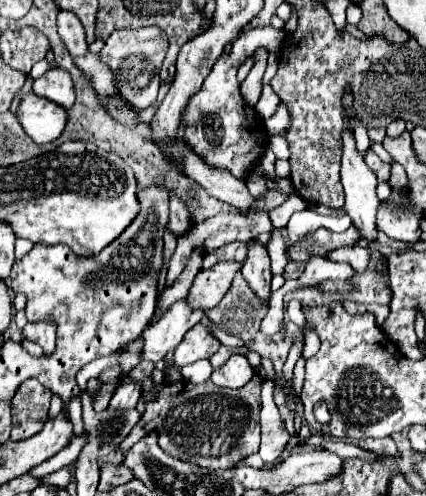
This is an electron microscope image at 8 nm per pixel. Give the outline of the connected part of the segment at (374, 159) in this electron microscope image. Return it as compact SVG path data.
M366 150L366 156L364 156L368 168L372 168L372 172L378 176L378 180L388 180L390 178L390 164L382 162L372 150Z

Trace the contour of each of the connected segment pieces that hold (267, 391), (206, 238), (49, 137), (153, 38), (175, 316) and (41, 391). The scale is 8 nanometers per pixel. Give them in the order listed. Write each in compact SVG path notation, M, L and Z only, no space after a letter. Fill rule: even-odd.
M258 370L260 376L264 376L264 388L262 388L262 414L260 414L260 424L262 424L262 446L260 446L260 456L266 466L272 466L282 450L286 448L290 434L282 430L282 418L278 412L278 406L274 404L274 390L272 390L272 380L266 378L262 370Z
M254 208L250 210L248 214L236 214L234 218L224 218L224 212L222 214L216 214L212 218L208 218L206 222L202 224L196 224L194 228L190 228L188 232L184 232L184 236L178 238L178 246L170 258L170 266L168 266L168 278L166 282L174 282L178 278L178 274L184 270L186 262L190 260L194 248L202 248L204 252L212 252L224 244L230 244L230 242L248 242L252 238L256 238L258 234L262 234L262 228L272 228L272 220L270 220L270 214L268 210L264 208Z
M26 94L16 112L26 134L36 144L48 144L60 138L68 124L68 112L56 102L40 98L36 94Z
M158 26L122 28L122 30L114 30L110 34L110 38L106 40L104 48L100 50L100 62L110 66L112 74L114 74L116 90L126 100L130 100L132 106L138 108L138 98L156 98L156 94L158 94L158 88L160 88L160 68L162 68L166 50L168 50L168 38L166 38L164 30L160 30ZM126 72L134 72L132 82L130 82L130 76L124 76ZM138 76L142 76L142 78L146 76L146 84L142 80L142 86L140 86L138 84ZM130 84L132 84L132 88L130 88Z
M186 300L176 302L176 306L172 306L172 310L168 310L168 314L160 318L160 322L156 322L156 326L148 326L140 336L140 360L148 360L154 364L164 360L166 352L174 350L182 342L184 334L202 320L202 316L204 312L192 310Z
M36 378L24 380L12 398L12 440L24 440L36 434L48 414L52 392Z

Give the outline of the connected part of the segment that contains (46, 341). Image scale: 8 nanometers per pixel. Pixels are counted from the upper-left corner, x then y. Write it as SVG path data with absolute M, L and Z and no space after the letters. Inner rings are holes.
M36 322L36 324L26 324L26 328L22 330L26 340L36 342L38 346L42 346L44 354L52 354L54 352L54 340L56 340L56 328L50 322Z

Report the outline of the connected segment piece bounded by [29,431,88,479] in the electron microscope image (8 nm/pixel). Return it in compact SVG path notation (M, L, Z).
M86 431L78 436L74 436L67 447L63 448L52 458L34 467L31 471L29 471L29 474L40 479L48 474L60 470L66 465L73 463L77 459L87 441L88 433Z

